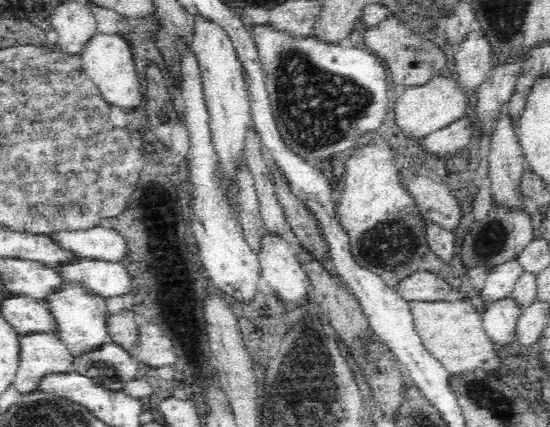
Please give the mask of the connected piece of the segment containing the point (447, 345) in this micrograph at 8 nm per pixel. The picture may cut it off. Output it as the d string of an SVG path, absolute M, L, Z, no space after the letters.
M451 297L444 301L411 300L408 304L424 347L450 371L450 374L456 375L477 369L486 373L496 372L504 366L502 358L498 356L499 346L486 333L480 312L468 300L456 300Z

